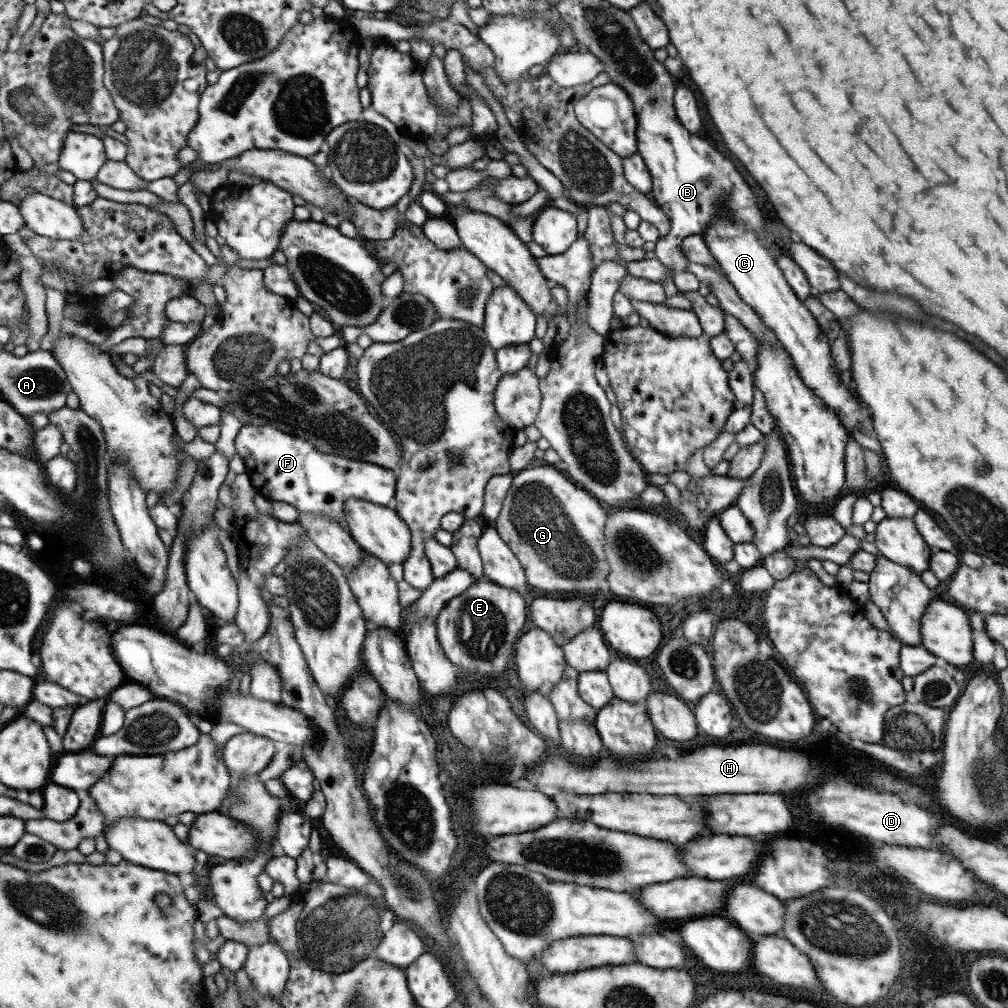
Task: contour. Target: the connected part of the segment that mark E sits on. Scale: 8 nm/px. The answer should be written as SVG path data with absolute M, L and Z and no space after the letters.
M486 579L475 581L465 591L452 596L435 616L436 637L443 654L467 676L501 672L512 658L515 641L525 624L526 605L515 589Z

